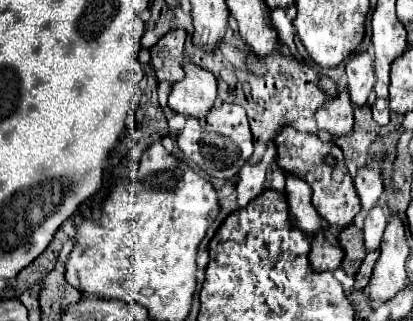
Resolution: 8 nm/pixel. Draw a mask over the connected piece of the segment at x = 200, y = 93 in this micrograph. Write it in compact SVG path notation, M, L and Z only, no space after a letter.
M186 63L186 77L172 85L168 95L168 105L184 117L196 117L204 123L208 111L216 101L216 77L208 69Z

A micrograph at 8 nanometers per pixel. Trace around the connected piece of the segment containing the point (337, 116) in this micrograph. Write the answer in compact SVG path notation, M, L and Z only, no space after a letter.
M338 87L336 97L326 99L324 107L316 111L314 119L318 123L318 131L326 131L330 135L346 135L352 131L352 101L348 99L348 89Z

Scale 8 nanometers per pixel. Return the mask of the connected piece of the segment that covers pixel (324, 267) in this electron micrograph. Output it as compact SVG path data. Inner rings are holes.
M324 229L320 235L314 235L310 243L310 265L316 271L334 271L342 265L342 257L344 251L334 233Z

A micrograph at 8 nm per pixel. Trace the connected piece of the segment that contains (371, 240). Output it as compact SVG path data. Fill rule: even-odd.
M380 205L372 207L372 211L366 211L362 231L364 231L364 243L366 243L368 251L374 251L380 247L384 227L386 227L386 213Z

